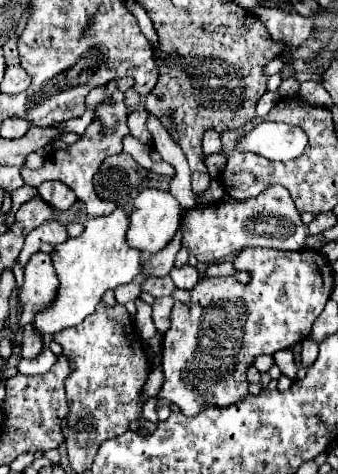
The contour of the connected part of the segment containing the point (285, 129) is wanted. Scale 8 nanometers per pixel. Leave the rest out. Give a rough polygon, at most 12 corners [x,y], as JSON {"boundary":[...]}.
{"boundary":[[259,123],[239,151],[288,162],[307,147],[301,127]]}

